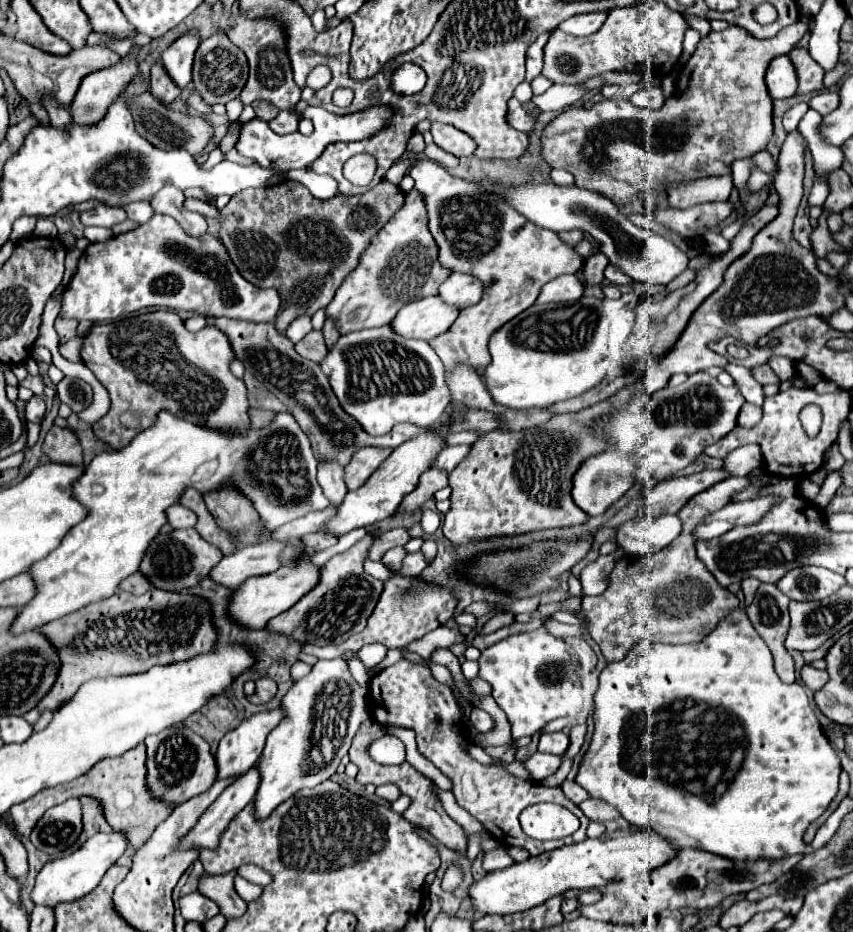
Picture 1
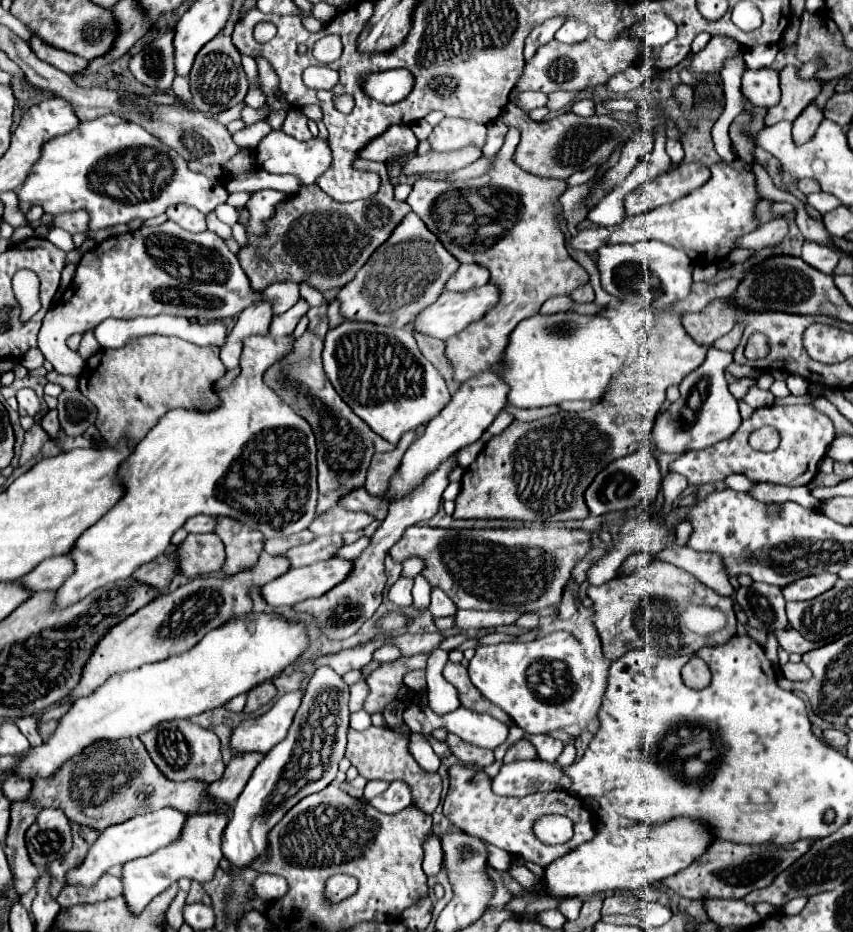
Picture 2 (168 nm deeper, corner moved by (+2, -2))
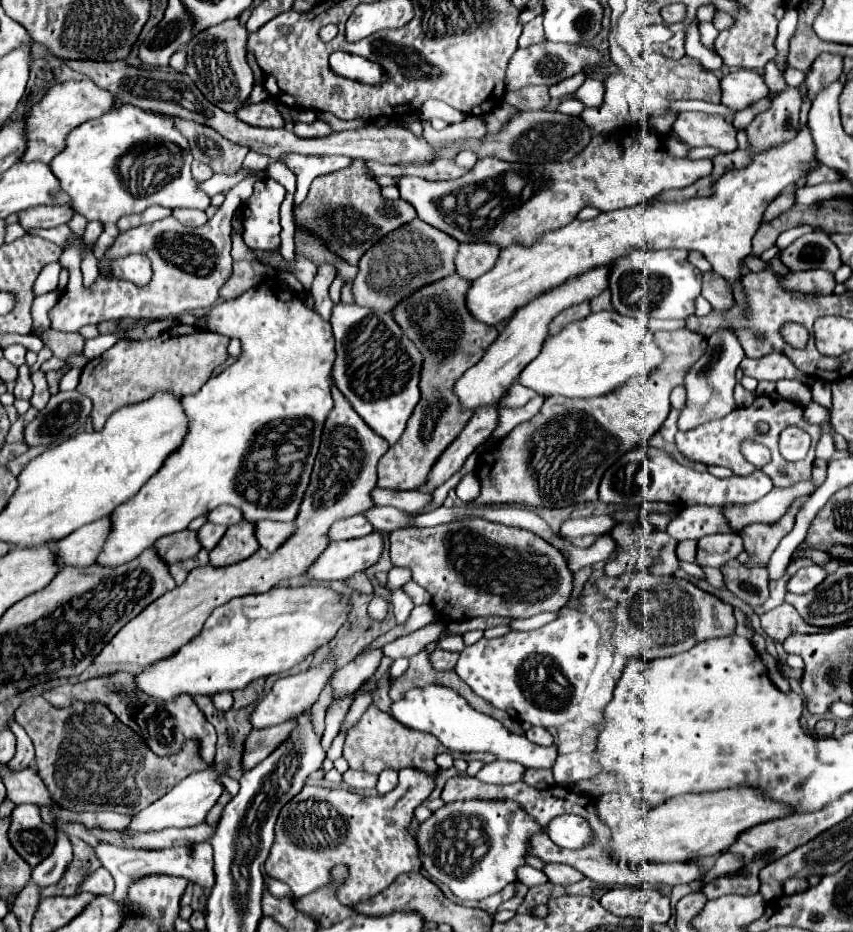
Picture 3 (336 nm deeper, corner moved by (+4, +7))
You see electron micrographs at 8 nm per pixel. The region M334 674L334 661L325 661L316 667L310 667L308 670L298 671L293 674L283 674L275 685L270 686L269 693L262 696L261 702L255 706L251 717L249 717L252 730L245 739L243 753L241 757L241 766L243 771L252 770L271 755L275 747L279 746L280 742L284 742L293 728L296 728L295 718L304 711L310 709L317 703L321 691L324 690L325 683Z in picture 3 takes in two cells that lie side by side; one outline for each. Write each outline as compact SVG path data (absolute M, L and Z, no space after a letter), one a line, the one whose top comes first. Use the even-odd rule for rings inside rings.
M325 661L316 667L310 667L308 670L298 671L293 674L283 674L275 685L270 686L269 693L262 696L261 702L255 706L251 717L249 717L250 726L252 729L269 728L283 724L291 719L295 719L299 714L310 709L317 703L321 691L324 690L325 683L334 674L334 661Z
M295 719L269 728L252 729L243 747L241 757L243 771L252 770L259 762L271 755L275 747L279 746L280 742L284 742L284 738L287 738L293 728L296 728Z

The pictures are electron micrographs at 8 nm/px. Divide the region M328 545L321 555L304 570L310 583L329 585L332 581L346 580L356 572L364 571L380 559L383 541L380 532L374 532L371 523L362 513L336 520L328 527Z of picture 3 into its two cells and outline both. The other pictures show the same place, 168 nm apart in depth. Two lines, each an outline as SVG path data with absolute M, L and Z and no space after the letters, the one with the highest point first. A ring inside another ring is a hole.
M362 513L336 520L328 527L328 543L331 541L354 540L372 534L373 526Z
M380 532L354 540L331 541L321 555L304 570L310 583L329 585L364 571L380 559L383 547Z

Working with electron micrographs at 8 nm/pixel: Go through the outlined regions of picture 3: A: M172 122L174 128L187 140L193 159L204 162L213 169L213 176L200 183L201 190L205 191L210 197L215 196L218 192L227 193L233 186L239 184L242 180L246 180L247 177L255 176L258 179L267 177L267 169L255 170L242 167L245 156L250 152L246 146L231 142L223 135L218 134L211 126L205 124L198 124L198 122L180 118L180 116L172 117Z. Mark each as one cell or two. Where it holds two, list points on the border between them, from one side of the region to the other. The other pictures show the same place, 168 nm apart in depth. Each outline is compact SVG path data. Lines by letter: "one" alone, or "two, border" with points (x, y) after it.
A: two, border (241, 167), (233, 173), (214, 173)

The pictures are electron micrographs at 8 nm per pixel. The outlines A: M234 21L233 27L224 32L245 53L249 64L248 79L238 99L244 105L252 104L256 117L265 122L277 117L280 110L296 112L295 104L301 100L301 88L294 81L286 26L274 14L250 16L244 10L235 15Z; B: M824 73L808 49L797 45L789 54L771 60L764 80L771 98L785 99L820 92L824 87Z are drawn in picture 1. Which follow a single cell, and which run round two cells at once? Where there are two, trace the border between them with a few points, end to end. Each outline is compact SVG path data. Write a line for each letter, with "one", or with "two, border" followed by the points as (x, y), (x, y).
A: two, border (252, 104), (257, 99), (263, 99), (272, 102), (280, 109)
B: two, border (788, 54), (795, 69), (798, 83), (795, 89), (797, 94)

